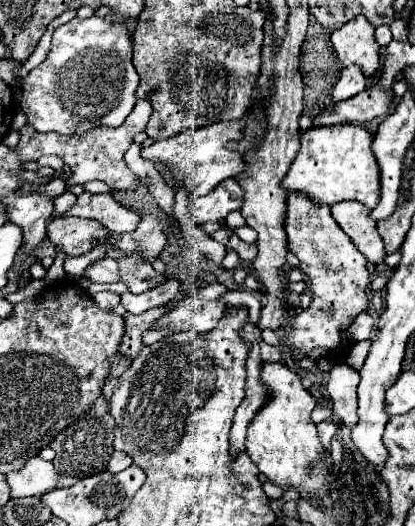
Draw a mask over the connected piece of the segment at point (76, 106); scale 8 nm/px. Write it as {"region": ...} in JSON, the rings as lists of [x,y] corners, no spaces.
{"region":[[[105,17],[71,19],[53,33],[53,45],[47,59],[35,67],[23,83],[21,109],[27,121],[39,133],[61,133],[61,135],[85,135],[93,127],[119,127],[135,107],[135,89],[139,85],[139,75],[131,63],[133,43],[127,29]]]}

